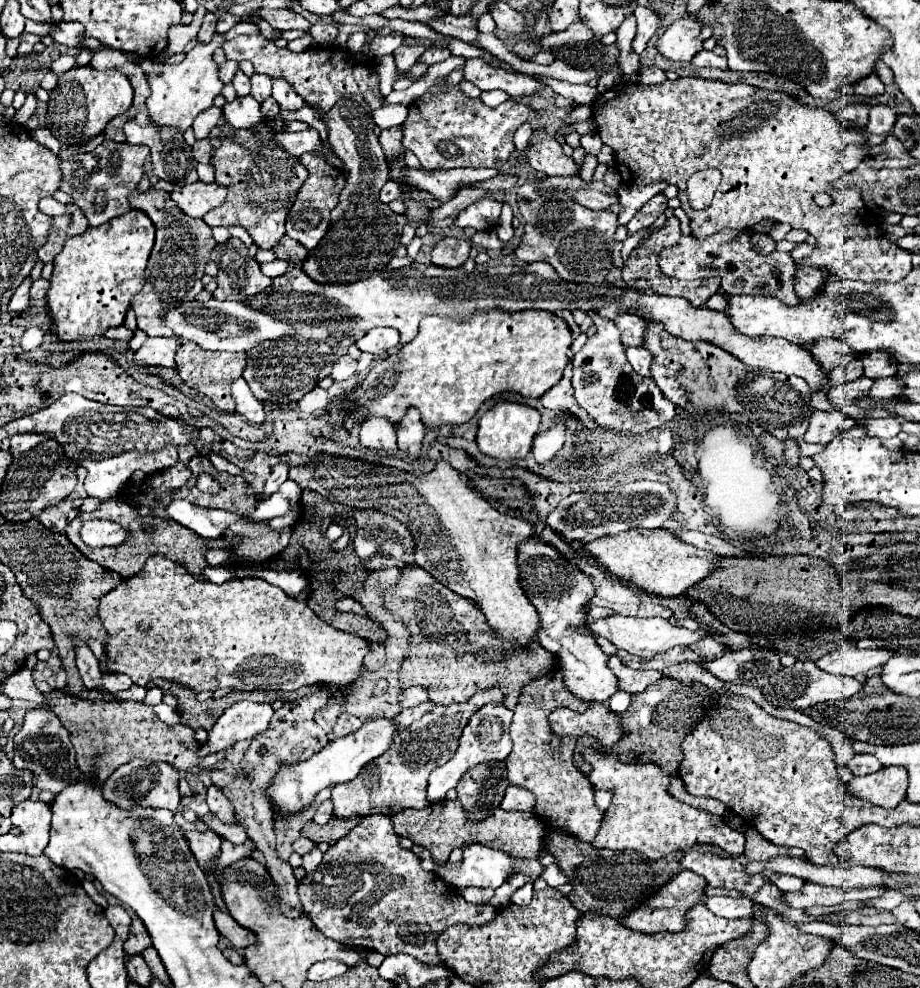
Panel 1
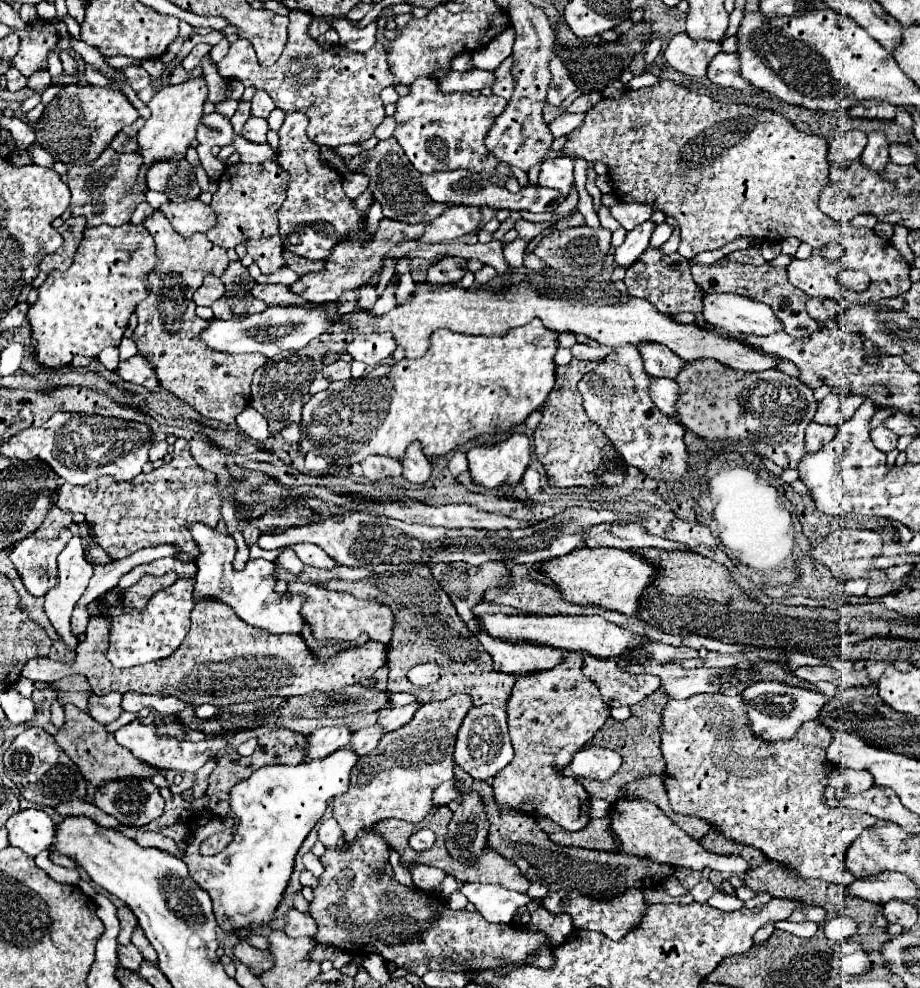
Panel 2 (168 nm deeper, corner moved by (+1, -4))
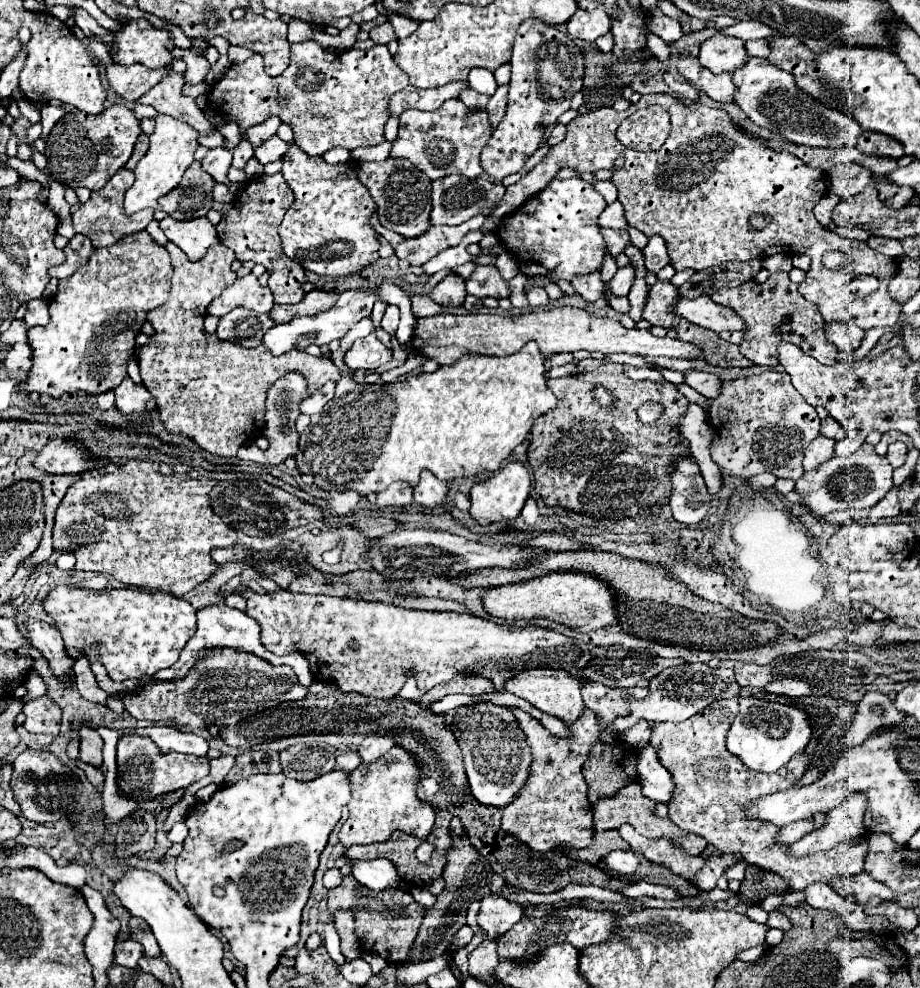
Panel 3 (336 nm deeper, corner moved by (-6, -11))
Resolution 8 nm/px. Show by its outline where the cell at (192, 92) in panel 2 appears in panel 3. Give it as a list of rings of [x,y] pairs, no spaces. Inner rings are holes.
[[[158,113],[156,115],[156,129],[150,135],[150,147],[148,147],[146,155],[140,159],[140,163],[136,165],[134,185],[126,191],[124,211],[128,215],[132,215],[132,213],[136,213],[140,209],[146,209],[146,207],[160,209],[158,197],[166,195],[168,191],[172,191],[180,183],[184,171],[194,161],[194,151],[196,151],[198,145],[200,143],[198,143],[198,131],[196,129],[192,129],[188,123],[184,123],[176,117]]]

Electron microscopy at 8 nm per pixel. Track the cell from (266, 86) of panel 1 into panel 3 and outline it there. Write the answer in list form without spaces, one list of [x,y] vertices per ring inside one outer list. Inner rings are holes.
[[[268,117],[266,121],[262,121],[262,123],[258,123],[258,125],[250,127],[250,129],[246,129],[246,131],[244,131],[244,137],[246,137],[254,147],[258,147],[258,143],[262,143],[264,139],[268,139],[270,135],[274,135],[274,133],[278,131],[280,123],[282,123],[282,121],[278,121],[278,117]]]

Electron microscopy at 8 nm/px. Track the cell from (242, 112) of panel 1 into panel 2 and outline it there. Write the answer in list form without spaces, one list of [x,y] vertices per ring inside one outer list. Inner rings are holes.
[[[249,118],[245,128],[243,128],[243,138],[253,142],[253,144],[265,144],[267,142],[267,132],[269,132],[269,126],[267,126],[267,120],[263,118]]]

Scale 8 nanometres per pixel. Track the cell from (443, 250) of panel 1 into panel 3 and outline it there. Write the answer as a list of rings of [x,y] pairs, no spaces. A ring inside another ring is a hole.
[[[456,273],[446,275],[430,291],[430,299],[436,301],[438,305],[454,305],[454,307],[458,307],[458,305],[464,303],[464,297],[466,297],[466,281]]]

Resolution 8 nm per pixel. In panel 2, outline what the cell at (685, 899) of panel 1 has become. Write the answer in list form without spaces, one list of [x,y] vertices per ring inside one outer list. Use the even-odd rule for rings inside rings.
[[[629,888],[615,900],[587,900],[587,896],[579,896],[579,892],[549,892],[541,902],[551,914],[569,914],[575,928],[601,932],[611,940],[621,940],[629,930],[633,930],[641,922],[641,916],[647,908],[643,894],[637,888]]]

